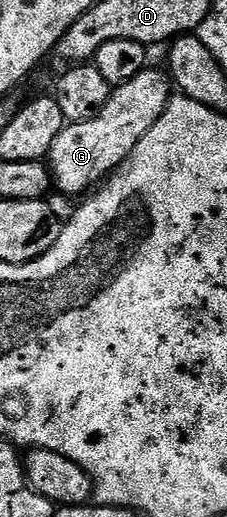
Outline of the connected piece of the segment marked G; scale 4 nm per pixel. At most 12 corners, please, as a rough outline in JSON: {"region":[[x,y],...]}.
{"region":[[159,71],[111,90],[48,156],[52,183],[85,196],[129,160],[170,104]]}

